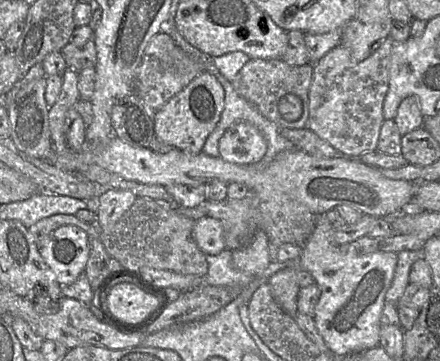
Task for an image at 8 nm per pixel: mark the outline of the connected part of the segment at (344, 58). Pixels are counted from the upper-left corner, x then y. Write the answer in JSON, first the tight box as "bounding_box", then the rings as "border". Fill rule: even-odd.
{"bounding_box":[307,38,393,158],"border":[[[391,38],[386,39],[363,61],[356,61],[346,47],[336,46],[314,65],[307,128],[345,157],[359,158],[364,153],[377,150],[384,121],[383,103],[389,88],[393,44]]]}

